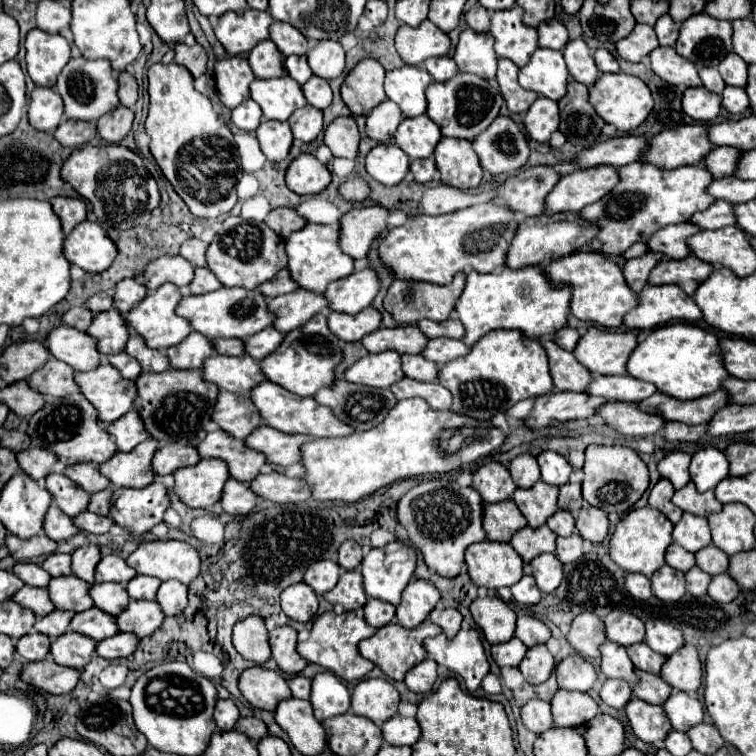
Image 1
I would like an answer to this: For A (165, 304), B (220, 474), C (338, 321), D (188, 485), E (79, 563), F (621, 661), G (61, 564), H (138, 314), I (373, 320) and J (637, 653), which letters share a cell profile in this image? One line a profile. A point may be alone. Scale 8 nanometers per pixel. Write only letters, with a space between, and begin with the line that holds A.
A H
B D
C I
E
F
G
J

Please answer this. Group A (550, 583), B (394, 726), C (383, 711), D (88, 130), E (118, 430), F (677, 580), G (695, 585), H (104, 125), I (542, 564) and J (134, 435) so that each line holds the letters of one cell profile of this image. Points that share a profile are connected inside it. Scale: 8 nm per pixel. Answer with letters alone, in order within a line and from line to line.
A I
B
C
D
E J
F
G
H

